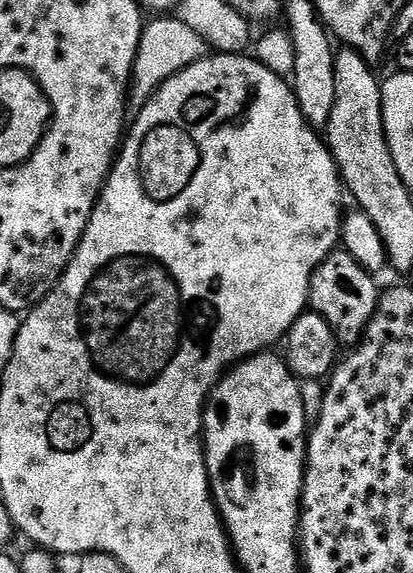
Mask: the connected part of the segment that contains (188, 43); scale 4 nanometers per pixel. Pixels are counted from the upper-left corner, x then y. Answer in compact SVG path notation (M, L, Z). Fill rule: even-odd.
M155 17L152 23L150 20L144 26L135 64L131 70L131 85L127 97L128 116L139 115L148 99L155 94L156 89L165 80L176 75L181 69L185 69L204 58L208 51L206 41L197 37L197 33L193 33L193 29L189 29L189 25L185 25L185 21L181 21L178 17Z

